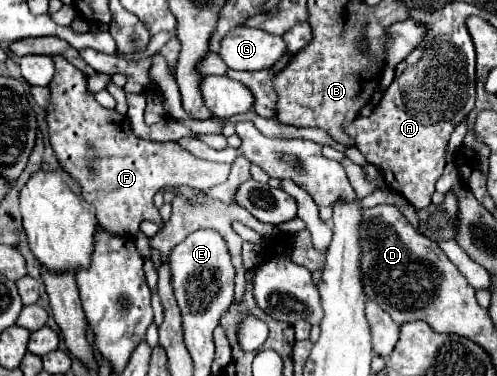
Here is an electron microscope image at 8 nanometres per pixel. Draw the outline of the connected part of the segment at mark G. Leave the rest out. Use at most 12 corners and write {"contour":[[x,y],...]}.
{"contour":[[240,26],[220,42],[232,70],[272,68],[282,38]]}

